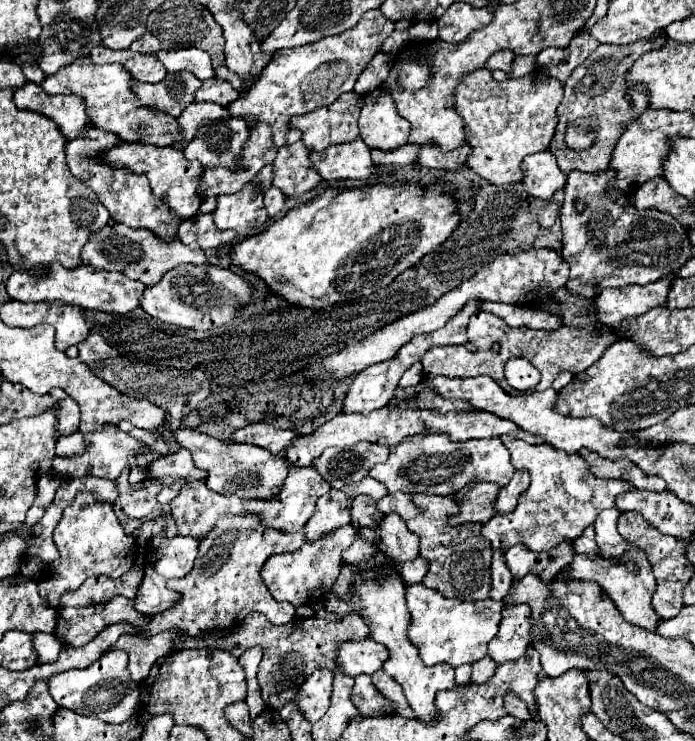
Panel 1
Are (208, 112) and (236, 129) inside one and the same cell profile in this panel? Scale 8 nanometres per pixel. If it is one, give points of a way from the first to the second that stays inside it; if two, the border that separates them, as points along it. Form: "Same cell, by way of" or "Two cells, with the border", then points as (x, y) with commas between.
Two cells, with the border (183, 150), (192, 141), (192, 138), (210, 122), (229, 117)

